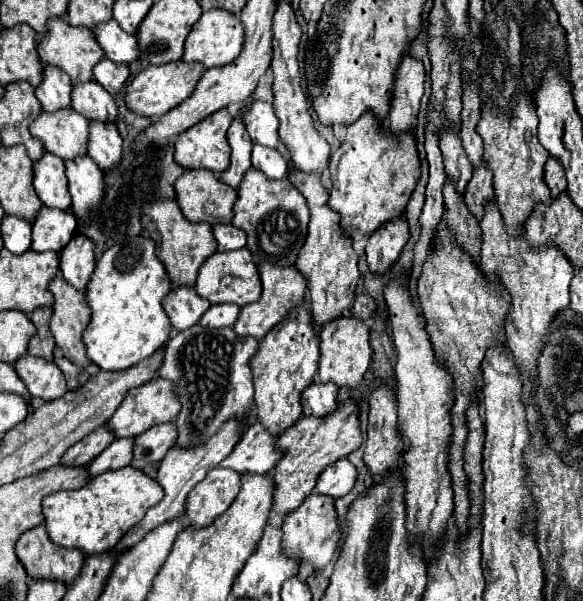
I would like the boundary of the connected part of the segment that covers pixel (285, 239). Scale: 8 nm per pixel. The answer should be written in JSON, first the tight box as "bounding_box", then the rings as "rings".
{"bounding_box":[233,169,309,267],"rings":[[[249,169],[237,189],[239,197],[233,205],[233,225],[247,233],[247,249],[255,263],[271,263],[277,267],[295,267],[305,233],[309,227],[309,209],[305,197],[289,179],[269,181],[261,171]]]}

